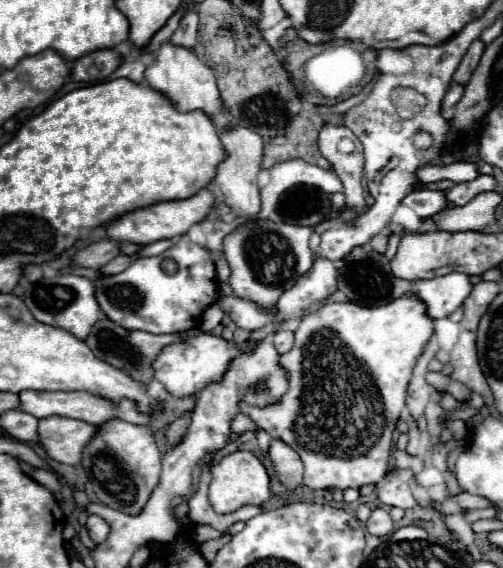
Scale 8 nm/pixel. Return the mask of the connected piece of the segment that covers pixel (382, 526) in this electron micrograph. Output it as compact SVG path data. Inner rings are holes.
M376 508L376 510L372 510L372 514L366 522L366 530L372 536L388 536L394 530L394 522L384 508Z

